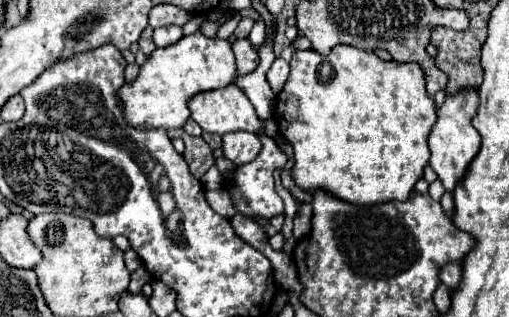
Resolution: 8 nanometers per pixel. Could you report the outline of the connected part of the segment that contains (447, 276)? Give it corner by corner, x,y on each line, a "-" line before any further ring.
445,266
445,270
441,270
441,282
445,282
449,292
455,292
459,288
461,276
463,276
461,266

